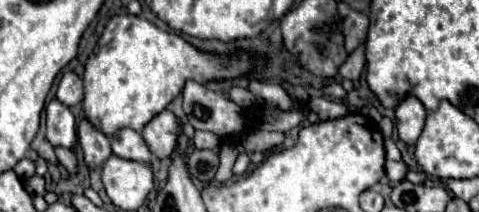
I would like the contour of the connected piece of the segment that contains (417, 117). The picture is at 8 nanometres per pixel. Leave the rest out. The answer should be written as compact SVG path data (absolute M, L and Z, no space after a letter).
M406 95L404 101L398 103L394 115L398 137L404 143L414 145L424 127L424 119L426 119L426 107L422 105L422 101L414 95Z

